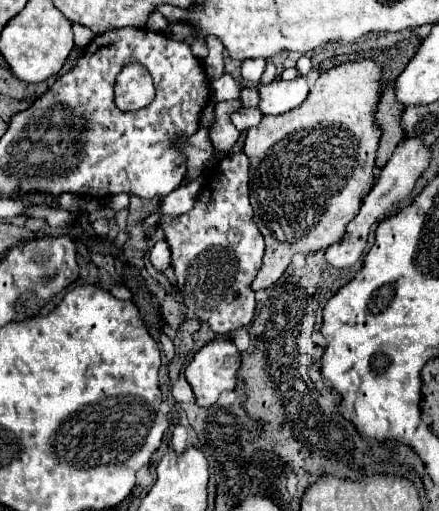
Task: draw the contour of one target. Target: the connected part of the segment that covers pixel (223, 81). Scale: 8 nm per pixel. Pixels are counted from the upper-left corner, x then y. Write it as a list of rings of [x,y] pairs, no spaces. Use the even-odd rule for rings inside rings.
[[[223,73],[219,79],[211,81],[211,101],[229,101],[229,99],[237,99],[241,93],[237,81],[233,75]]]

